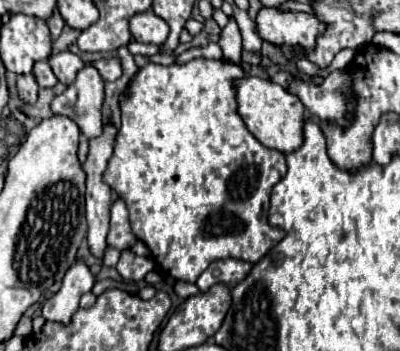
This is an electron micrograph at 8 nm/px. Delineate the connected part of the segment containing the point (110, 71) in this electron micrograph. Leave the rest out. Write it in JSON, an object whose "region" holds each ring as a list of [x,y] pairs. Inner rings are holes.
{"region":[[[112,57],[112,59],[98,59],[92,65],[98,69],[102,81],[114,81],[114,79],[118,79],[122,75],[122,67],[120,67],[120,61],[116,57]]]}

